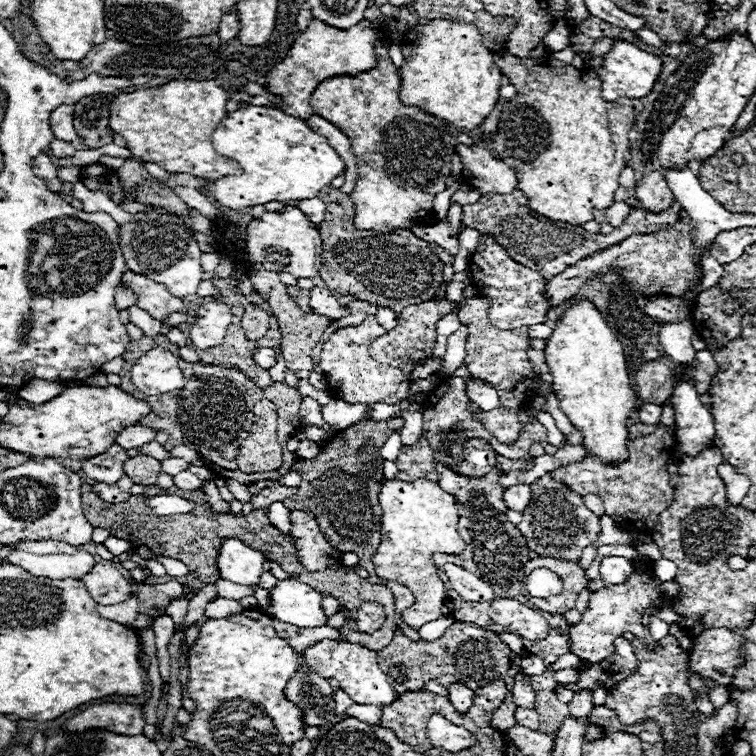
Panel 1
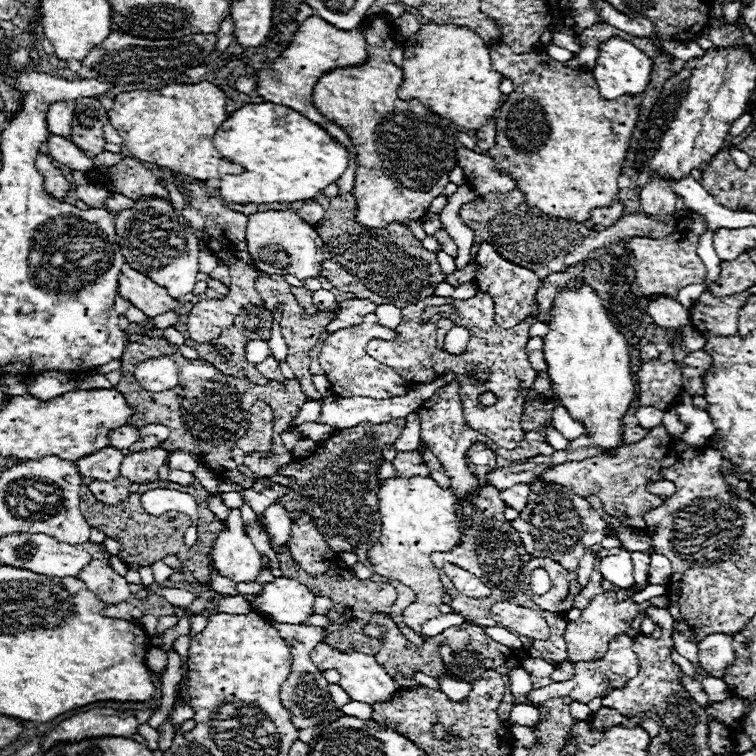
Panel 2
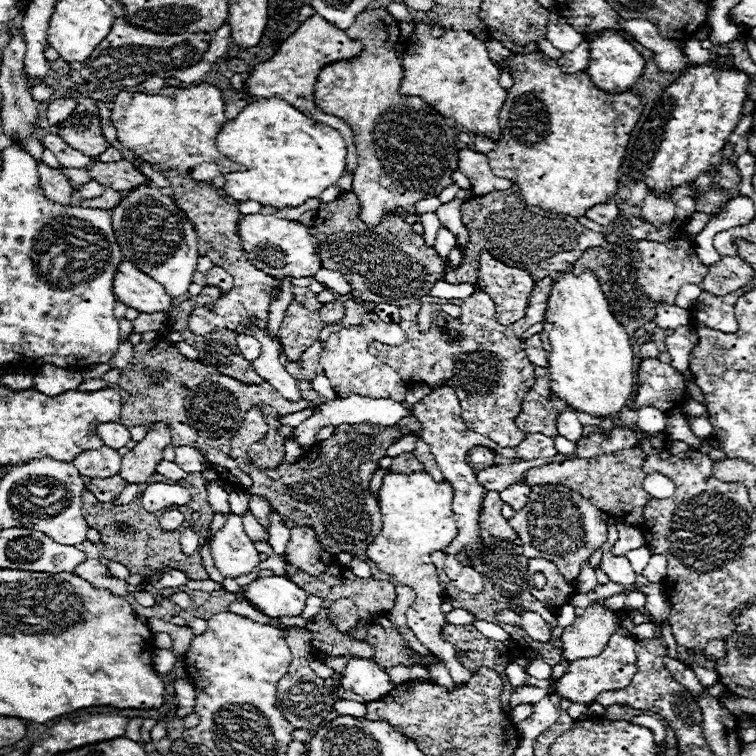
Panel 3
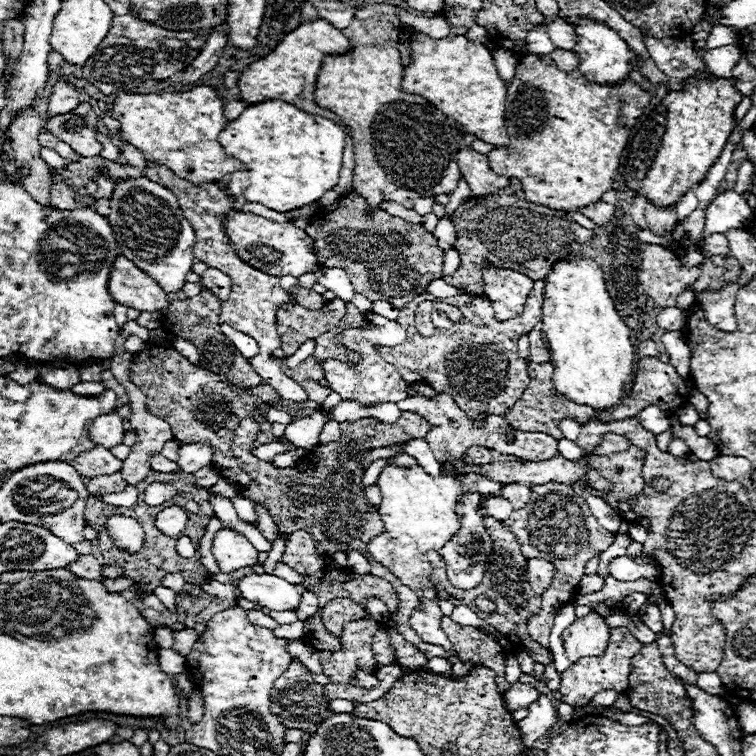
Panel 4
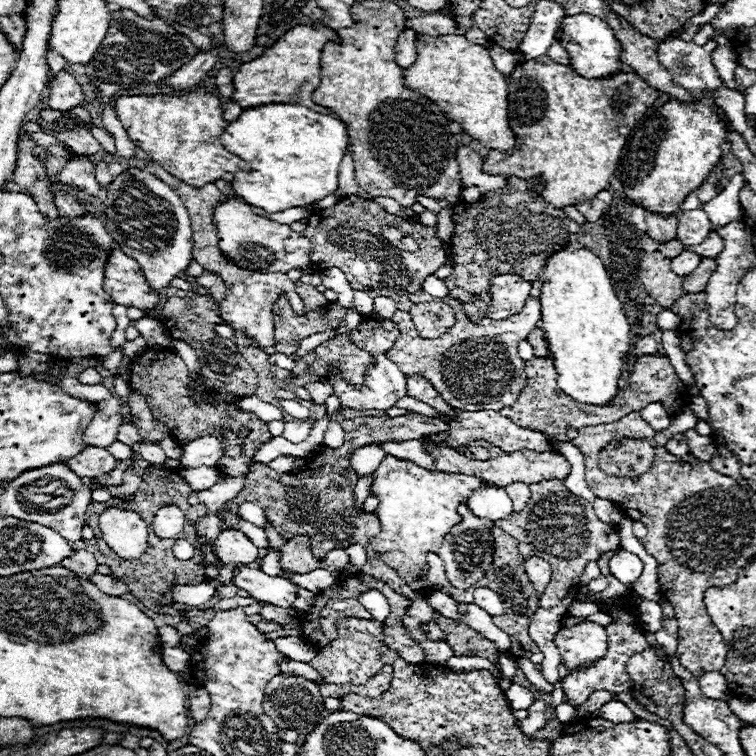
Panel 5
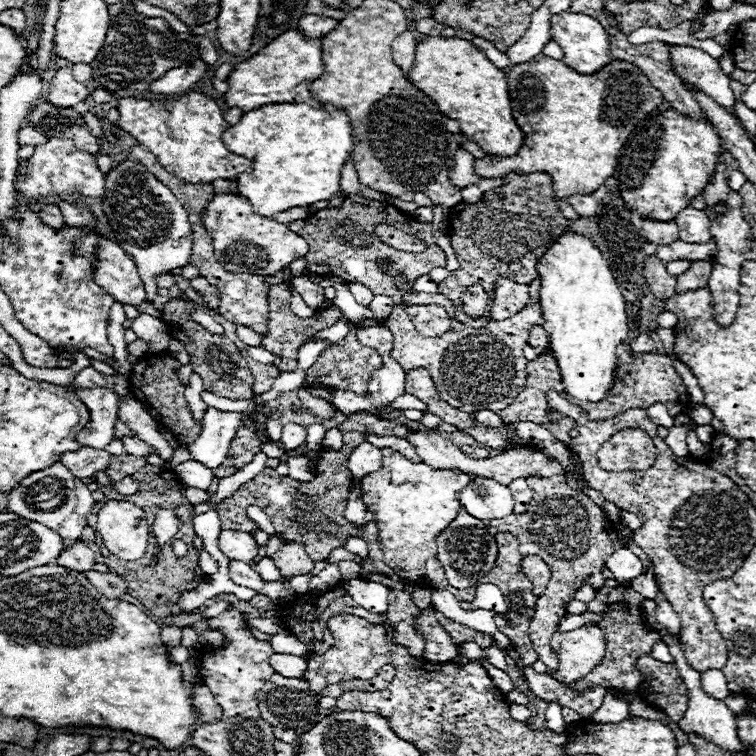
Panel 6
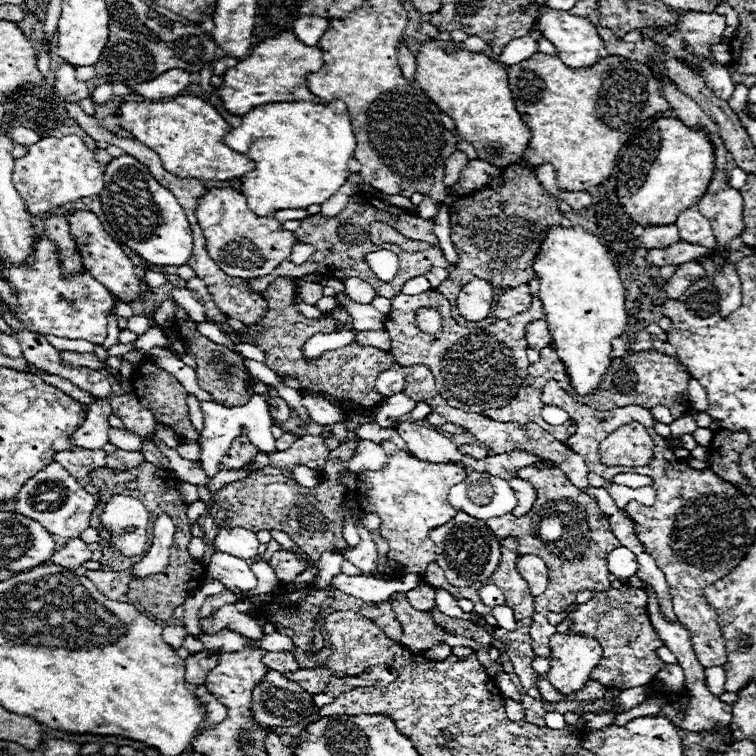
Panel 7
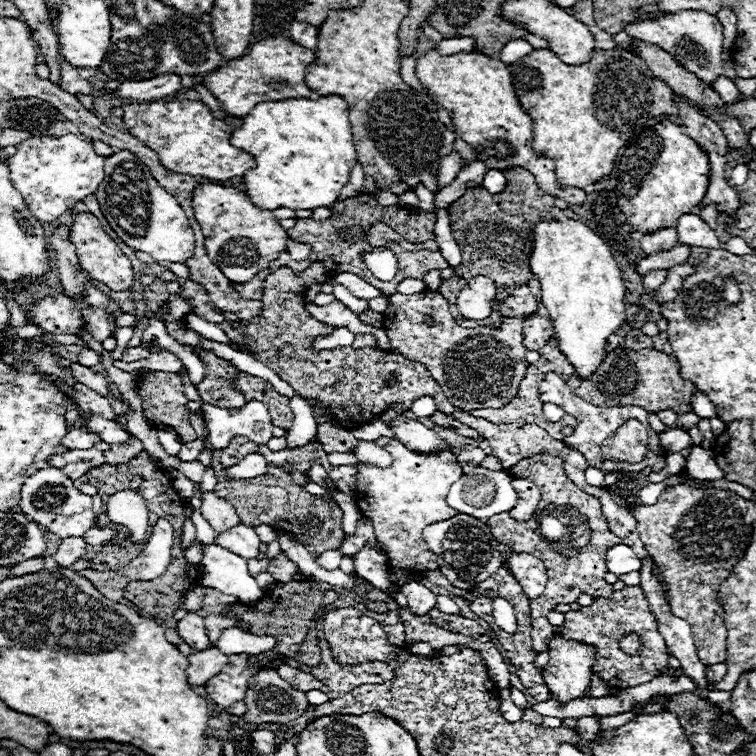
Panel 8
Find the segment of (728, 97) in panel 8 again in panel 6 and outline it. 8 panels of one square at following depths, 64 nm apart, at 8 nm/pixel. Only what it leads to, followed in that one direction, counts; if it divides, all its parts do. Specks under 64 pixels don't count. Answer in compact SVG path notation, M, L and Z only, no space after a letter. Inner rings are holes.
M670 46L670 66L676 76L698 84L718 104L732 110L734 92L730 88L730 78L722 72L716 58L692 46Z

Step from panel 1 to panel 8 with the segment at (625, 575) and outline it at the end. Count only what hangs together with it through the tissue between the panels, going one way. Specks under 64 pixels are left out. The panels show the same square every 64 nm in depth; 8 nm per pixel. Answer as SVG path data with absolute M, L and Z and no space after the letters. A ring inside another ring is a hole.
M618 544L618 546L612 546L606 552L606 568L608 568L608 572L620 576L620 574L628 574L628 572L634 572L634 570L640 570L642 568L642 560L630 550L630 546Z

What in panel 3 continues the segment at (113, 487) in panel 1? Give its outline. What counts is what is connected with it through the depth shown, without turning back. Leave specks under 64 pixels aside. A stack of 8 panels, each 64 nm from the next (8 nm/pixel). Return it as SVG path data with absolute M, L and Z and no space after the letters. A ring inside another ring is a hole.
M116 474L114 478L92 478L88 482L88 490L100 500L100 502L110 502L116 494L120 494L124 490L128 482L120 478L120 474Z

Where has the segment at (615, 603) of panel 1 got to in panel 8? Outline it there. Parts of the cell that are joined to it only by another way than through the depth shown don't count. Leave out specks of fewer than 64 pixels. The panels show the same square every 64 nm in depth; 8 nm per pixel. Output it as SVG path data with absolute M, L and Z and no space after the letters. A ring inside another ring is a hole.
M556 636L550 644L550 662L544 668L544 680L556 702L586 698L594 666L594 648Z

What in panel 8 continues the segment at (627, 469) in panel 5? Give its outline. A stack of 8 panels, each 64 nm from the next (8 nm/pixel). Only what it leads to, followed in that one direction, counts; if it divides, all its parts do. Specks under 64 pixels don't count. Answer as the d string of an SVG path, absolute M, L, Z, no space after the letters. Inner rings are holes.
M628 420L604 440L602 452L606 458L638 462L644 458L646 446L648 446L646 428L638 420Z

